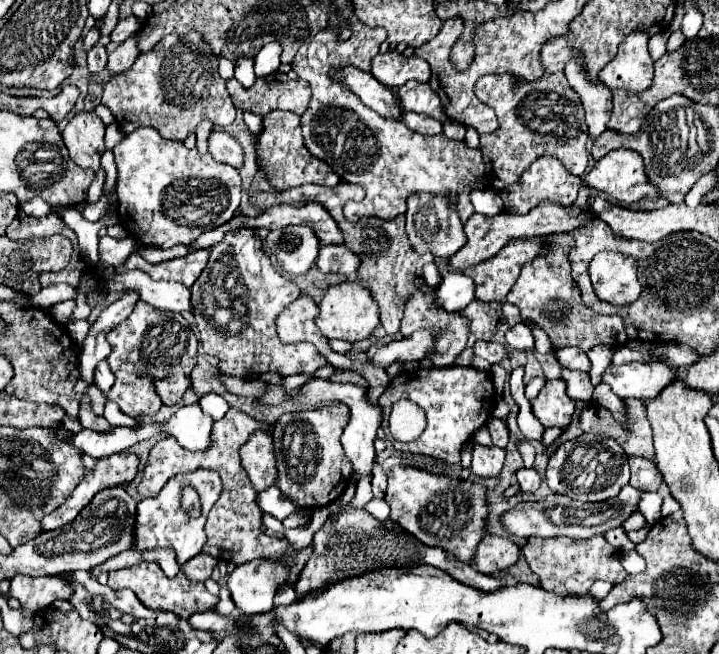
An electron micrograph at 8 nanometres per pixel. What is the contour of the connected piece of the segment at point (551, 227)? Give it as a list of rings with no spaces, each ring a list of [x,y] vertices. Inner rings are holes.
[[[539,203],[535,209],[531,209],[527,215],[511,215],[511,213],[499,213],[495,217],[483,217],[479,213],[473,213],[469,221],[465,223],[465,235],[467,243],[449,259],[449,265],[455,271],[463,271],[465,267],[473,267],[485,259],[491,259],[491,255],[497,255],[501,247],[511,239],[523,239],[533,235],[551,235],[551,233],[565,233],[573,227],[581,227],[585,223],[585,217],[593,215],[585,209],[585,215],[571,217],[565,207],[557,203]]]

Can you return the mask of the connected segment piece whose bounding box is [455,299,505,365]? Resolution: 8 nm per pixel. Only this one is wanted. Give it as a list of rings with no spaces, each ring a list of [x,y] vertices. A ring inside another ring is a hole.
[[[479,299],[471,301],[461,313],[471,321],[471,329],[469,329],[469,343],[465,351],[455,359],[455,363],[471,365],[473,343],[479,339],[491,339],[495,331],[505,323],[505,319],[501,315],[501,303],[481,303]]]

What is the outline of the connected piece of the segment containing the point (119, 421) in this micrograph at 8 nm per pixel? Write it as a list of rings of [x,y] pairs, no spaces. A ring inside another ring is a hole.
[[[107,401],[107,407],[105,407],[103,417],[105,417],[111,425],[125,425],[125,427],[137,427],[137,425],[139,425],[135,419],[123,415],[123,413],[119,411],[119,407],[117,407],[113,401]]]

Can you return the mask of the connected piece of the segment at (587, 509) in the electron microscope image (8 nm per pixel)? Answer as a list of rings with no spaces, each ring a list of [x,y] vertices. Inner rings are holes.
[[[625,485],[619,495],[607,499],[605,503],[577,503],[567,501],[567,495],[547,495],[543,501],[525,501],[517,503],[513,509],[499,515],[503,529],[515,537],[571,537],[571,539],[591,539],[593,535],[603,535],[609,529],[621,527],[625,519],[637,511],[643,491],[635,491],[635,487]]]

